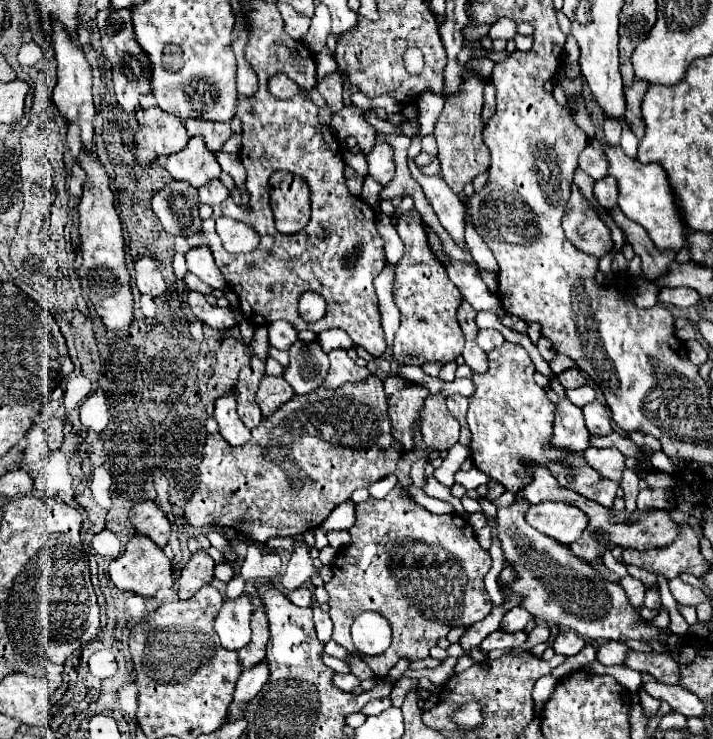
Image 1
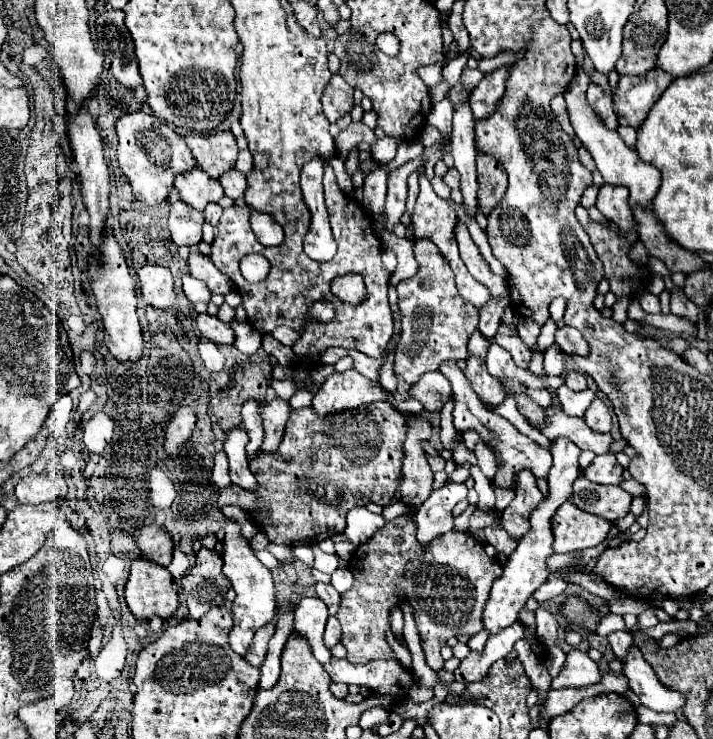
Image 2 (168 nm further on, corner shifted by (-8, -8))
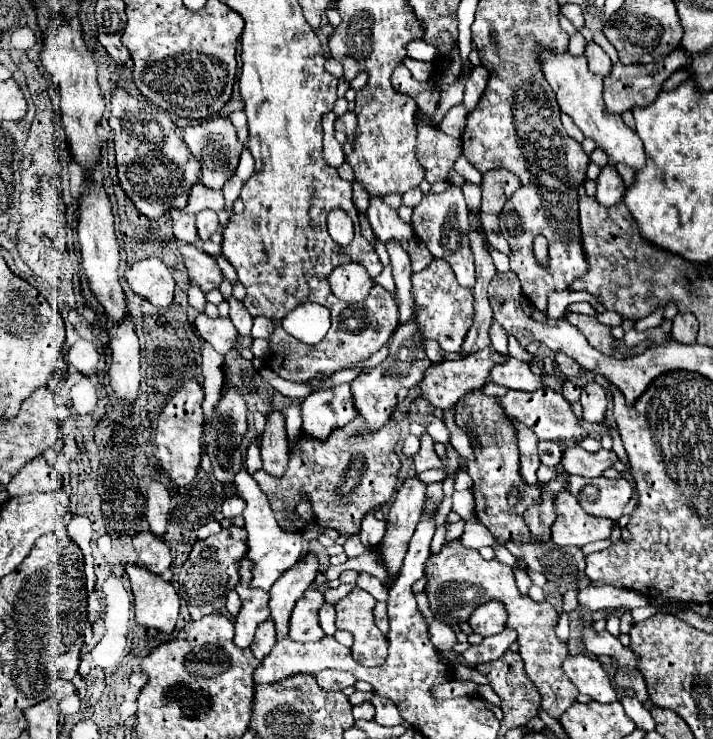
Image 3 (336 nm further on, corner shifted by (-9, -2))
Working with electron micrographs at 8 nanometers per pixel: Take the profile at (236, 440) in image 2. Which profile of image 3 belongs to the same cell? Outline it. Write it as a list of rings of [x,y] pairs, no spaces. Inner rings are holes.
[[[241,469],[237,475],[235,475],[235,485],[237,485],[237,493],[245,499],[247,507],[243,511],[243,517],[245,517],[245,529],[249,533],[249,551],[247,551],[247,559],[253,563],[253,569],[251,569],[251,583],[249,587],[261,587],[263,591],[269,591],[273,587],[273,583],[279,579],[279,575],[289,569],[295,561],[301,559],[303,555],[303,537],[289,537],[277,523],[271,507],[269,507],[269,501],[267,501],[267,495],[259,489],[259,485],[255,485],[255,479],[245,471]]]

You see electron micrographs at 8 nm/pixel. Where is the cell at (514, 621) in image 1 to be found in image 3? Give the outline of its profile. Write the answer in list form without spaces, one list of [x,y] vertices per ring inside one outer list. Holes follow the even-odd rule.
[[[503,629],[501,633],[497,633],[493,637],[485,637],[479,645],[471,645],[465,651],[465,661],[471,663],[471,665],[495,661],[509,649],[509,645],[515,639],[517,639],[517,633],[513,629]]]

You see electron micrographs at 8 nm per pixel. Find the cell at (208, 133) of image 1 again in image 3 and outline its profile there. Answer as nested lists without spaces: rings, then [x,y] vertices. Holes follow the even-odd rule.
[[[215,117],[197,125],[187,125],[183,129],[183,141],[189,151],[201,163],[201,183],[209,189],[223,189],[223,183],[235,173],[239,165],[239,157],[243,151],[243,143],[237,139],[237,129],[227,117]]]

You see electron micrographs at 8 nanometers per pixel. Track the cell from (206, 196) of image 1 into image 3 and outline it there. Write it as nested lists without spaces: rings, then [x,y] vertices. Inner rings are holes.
[[[207,209],[203,213],[197,213],[195,219],[197,219],[197,235],[199,235],[199,241],[209,241],[209,237],[219,229],[217,213],[211,213]]]

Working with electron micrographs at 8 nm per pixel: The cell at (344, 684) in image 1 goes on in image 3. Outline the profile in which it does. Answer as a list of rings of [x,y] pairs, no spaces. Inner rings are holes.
[[[333,669],[317,673],[315,679],[317,679],[319,687],[325,689],[325,691],[343,691],[345,687],[353,687],[357,683],[357,679],[351,673],[347,673],[347,671],[333,671]]]

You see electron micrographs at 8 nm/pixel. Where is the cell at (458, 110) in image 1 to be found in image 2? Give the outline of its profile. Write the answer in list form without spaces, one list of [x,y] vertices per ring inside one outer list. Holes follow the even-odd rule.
[[[488,153],[476,155],[476,173],[478,173],[478,203],[482,211],[488,215],[488,211],[502,199],[506,193],[506,171]]]

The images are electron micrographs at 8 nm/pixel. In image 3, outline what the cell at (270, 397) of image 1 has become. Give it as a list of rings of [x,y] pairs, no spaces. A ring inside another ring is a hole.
[[[271,411],[267,415],[267,427],[261,435],[261,459],[265,473],[273,477],[285,475],[289,463],[289,449],[287,449],[285,419],[279,411]]]

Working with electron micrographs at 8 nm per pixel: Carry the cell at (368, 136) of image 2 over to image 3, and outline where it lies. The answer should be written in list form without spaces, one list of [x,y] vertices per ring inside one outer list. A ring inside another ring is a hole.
[[[347,111],[341,117],[337,117],[335,131],[343,131],[349,137],[349,135],[355,133],[355,129],[357,129],[357,121],[355,121],[355,113],[353,111]]]

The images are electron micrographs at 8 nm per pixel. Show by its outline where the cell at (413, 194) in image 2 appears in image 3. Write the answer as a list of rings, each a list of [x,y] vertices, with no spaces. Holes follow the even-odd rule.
[[[417,111],[417,159],[425,169],[425,181],[445,181],[459,155],[461,141],[433,127],[429,117]]]

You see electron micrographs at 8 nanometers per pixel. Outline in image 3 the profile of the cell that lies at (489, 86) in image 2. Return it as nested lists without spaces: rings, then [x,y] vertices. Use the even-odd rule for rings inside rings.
[[[483,65],[473,67],[473,71],[467,79],[467,85],[465,85],[465,99],[463,99],[463,105],[469,113],[471,113],[471,109],[475,109],[479,97],[483,95],[485,85],[487,85],[487,69],[483,69]]]

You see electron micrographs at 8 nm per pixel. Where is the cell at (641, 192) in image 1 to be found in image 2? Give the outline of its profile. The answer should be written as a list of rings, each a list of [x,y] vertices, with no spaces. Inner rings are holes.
[[[578,71],[574,75],[574,79],[570,81],[570,87],[566,89],[564,97],[566,97],[566,105],[568,105],[568,113],[570,113],[570,123],[578,135],[578,139],[582,141],[582,145],[590,151],[590,155],[596,161],[596,167],[600,171],[600,175],[604,177],[606,183],[610,185],[624,185],[630,191],[628,203],[630,207],[634,205],[642,205],[644,209],[650,209],[658,187],[662,183],[662,175],[656,167],[652,167],[650,163],[642,161],[636,153],[636,149],[630,149],[616,131],[608,131],[602,123],[600,117],[594,113],[594,109],[586,103],[586,89],[588,89],[588,75],[584,71]]]

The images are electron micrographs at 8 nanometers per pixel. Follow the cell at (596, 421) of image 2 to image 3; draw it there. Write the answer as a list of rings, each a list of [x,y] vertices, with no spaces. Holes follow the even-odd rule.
[[[589,381],[581,391],[581,405],[583,405],[583,419],[589,423],[601,423],[605,419],[605,407],[607,407],[607,393],[605,389]]]

